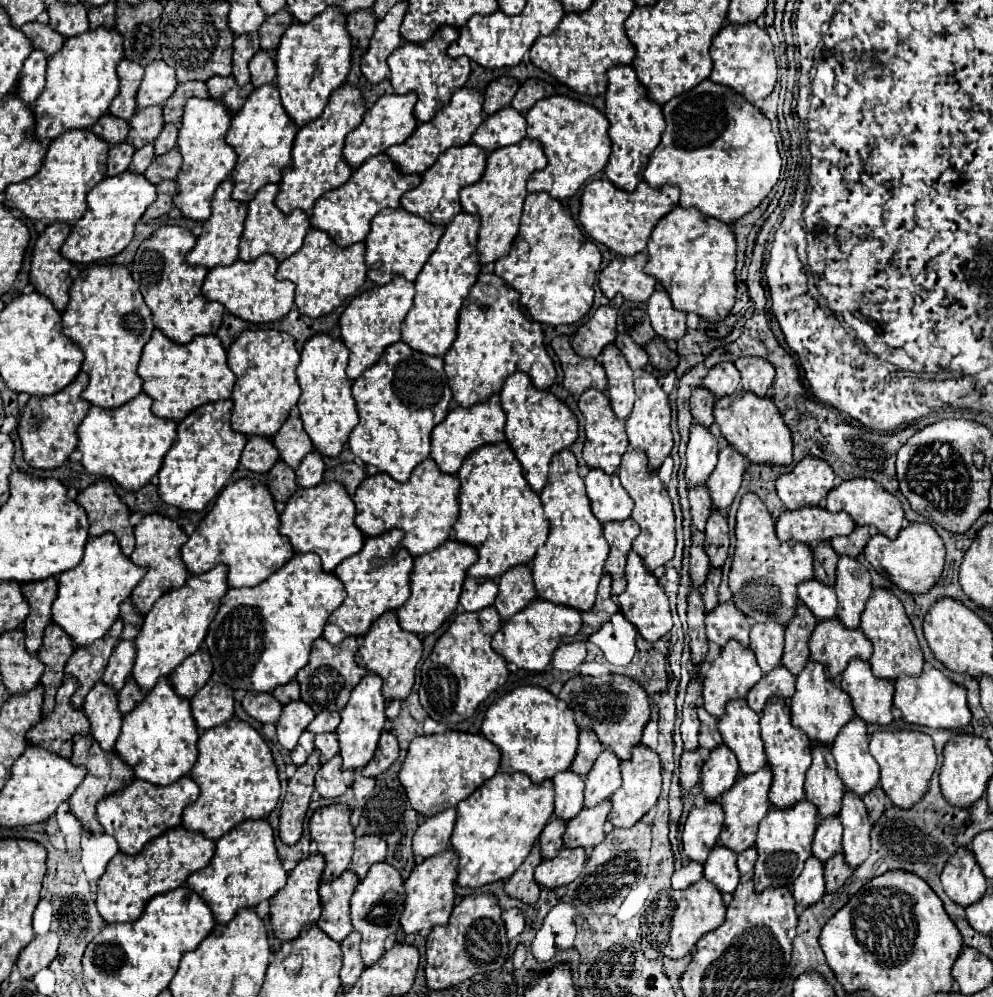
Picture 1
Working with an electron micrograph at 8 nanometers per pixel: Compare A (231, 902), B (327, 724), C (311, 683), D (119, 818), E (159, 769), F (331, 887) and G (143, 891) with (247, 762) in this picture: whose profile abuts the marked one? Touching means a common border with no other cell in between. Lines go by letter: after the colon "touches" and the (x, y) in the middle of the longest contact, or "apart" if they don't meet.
A: touches (237, 825)
B: apart
C: apart
D: touches (194, 800)
E: touches (197, 753)
F: apart
G: touches (198, 833)

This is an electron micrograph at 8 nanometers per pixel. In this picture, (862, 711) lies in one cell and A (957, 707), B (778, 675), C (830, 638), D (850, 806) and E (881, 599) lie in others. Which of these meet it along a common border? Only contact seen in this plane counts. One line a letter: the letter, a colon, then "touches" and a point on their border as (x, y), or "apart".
A: touches (893, 693)
B: apart
C: touches (848, 664)
D: apart
E: touches (875, 675)

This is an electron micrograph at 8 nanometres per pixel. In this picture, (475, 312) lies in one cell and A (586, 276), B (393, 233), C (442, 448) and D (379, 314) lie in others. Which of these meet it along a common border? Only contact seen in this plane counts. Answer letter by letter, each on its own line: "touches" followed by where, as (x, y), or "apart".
A: touches (519, 299)
B: apart
C: touches (478, 403)
D: apart

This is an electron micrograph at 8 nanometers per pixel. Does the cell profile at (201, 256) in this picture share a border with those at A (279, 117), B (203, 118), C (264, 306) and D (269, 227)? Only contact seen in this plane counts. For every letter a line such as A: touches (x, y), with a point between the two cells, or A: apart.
A: touches (231, 193)
B: touches (212, 199)
C: touches (222, 265)
D: touches (242, 231)

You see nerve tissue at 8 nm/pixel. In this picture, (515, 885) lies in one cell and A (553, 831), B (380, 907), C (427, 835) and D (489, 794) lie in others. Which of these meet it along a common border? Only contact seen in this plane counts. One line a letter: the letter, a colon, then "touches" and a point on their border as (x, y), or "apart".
A: touches (540, 850)
B: apart
C: apart
D: touches (521, 863)

